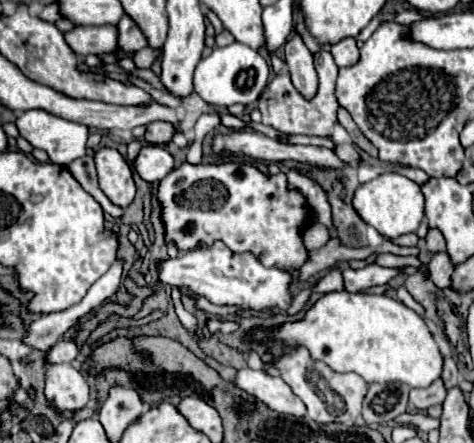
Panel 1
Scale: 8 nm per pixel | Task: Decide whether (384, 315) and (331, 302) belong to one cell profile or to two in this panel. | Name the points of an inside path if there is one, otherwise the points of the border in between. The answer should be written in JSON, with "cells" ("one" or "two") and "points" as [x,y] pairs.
{"cells":"one","points":[[358,312]]}

